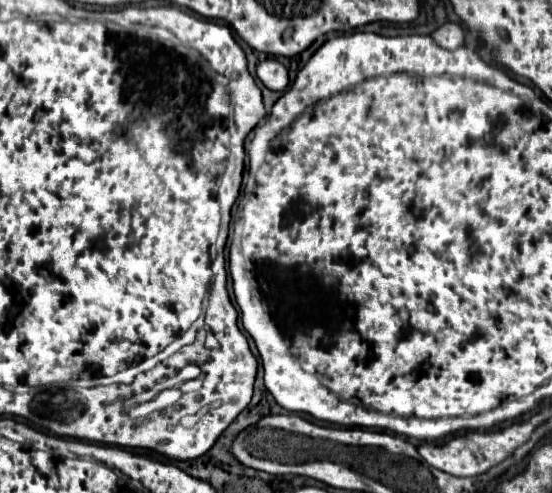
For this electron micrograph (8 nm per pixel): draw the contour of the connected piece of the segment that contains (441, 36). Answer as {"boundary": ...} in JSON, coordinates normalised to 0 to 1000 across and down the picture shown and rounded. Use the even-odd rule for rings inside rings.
{"boundary":[[[810,45],[810,49],[795,53],[781,73],[788,77],[792,89],[799,89],[810,101],[824,101],[824,97],[839,93],[842,81],[846,81],[842,57],[835,49],[821,49],[821,45]]]}

